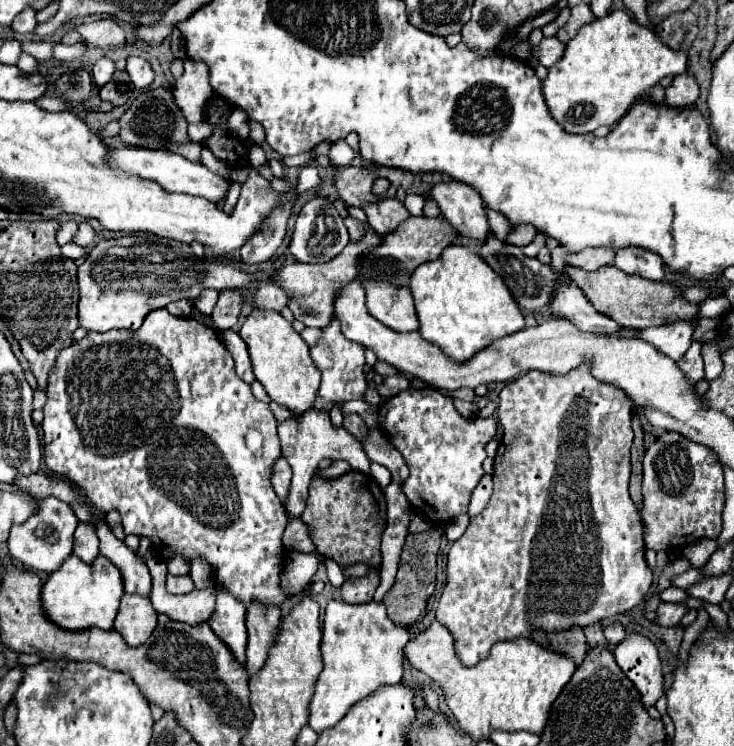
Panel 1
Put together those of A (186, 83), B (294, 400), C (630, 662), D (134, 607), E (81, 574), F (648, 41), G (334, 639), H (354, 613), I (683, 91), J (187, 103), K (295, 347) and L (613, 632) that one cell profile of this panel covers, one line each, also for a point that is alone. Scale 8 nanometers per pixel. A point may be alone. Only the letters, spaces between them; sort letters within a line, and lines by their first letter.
A J
B K
C
D
E
F
G H
I
L

